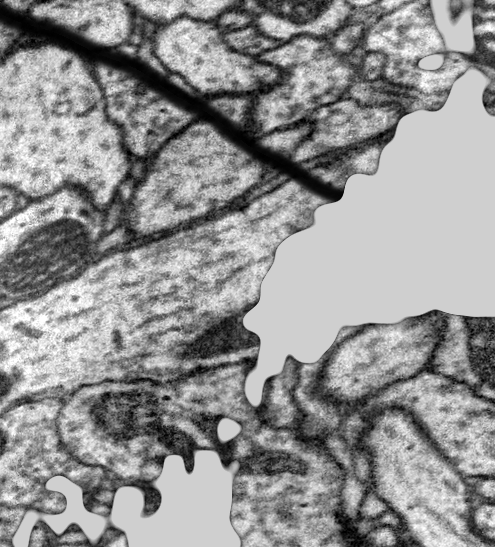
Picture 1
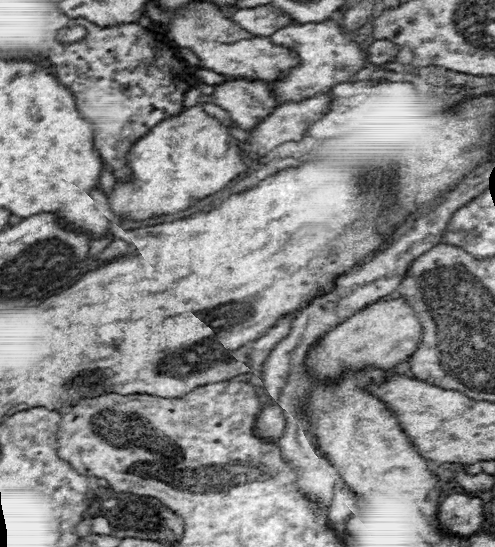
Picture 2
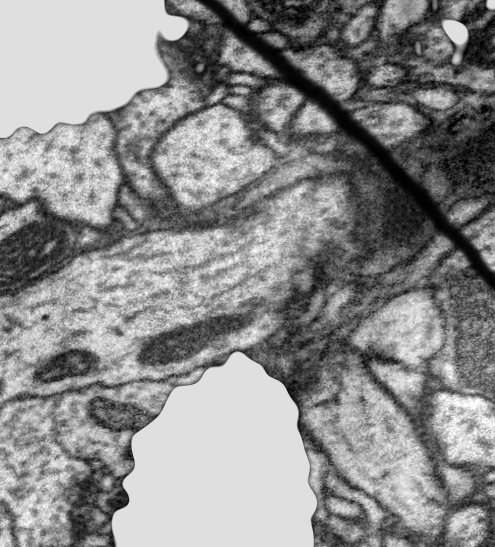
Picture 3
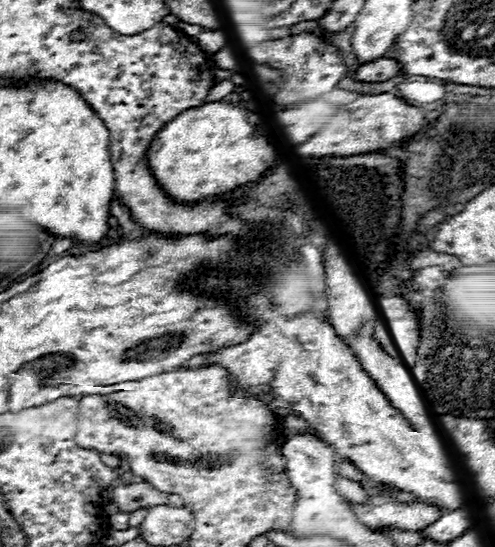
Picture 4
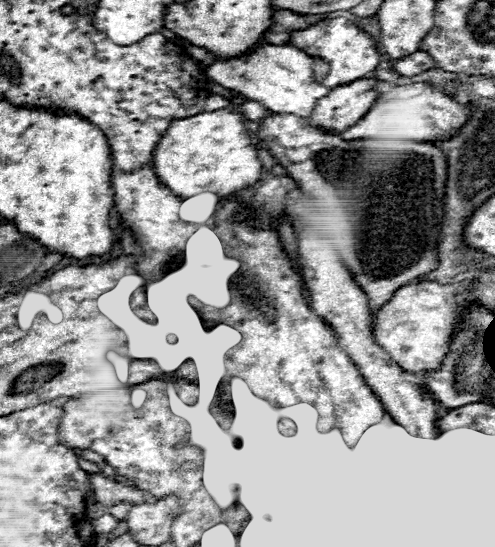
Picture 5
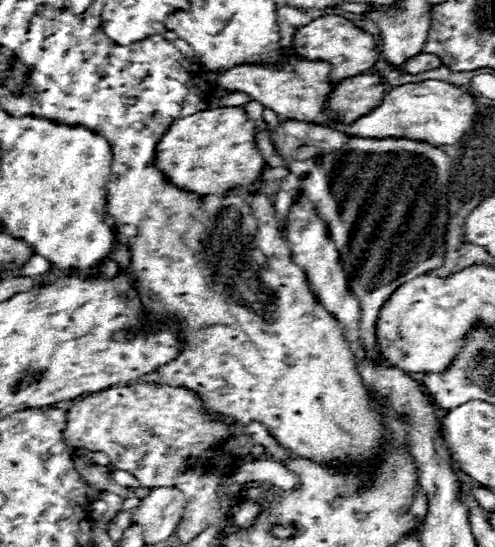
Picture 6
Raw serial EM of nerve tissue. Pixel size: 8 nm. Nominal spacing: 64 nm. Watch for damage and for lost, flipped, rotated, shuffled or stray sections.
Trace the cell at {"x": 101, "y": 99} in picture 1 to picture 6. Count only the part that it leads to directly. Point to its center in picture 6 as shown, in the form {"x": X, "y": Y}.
{"x": 51, "y": 185}

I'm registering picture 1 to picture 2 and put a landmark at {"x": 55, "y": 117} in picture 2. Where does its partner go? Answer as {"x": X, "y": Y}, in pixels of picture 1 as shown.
{"x": 85, "y": 116}

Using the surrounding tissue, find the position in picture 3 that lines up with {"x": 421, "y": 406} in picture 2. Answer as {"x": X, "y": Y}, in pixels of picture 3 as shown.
{"x": 439, "y": 409}

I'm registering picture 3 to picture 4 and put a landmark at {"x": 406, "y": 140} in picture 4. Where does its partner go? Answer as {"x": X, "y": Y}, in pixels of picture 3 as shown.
{"x": 425, "y": 145}

